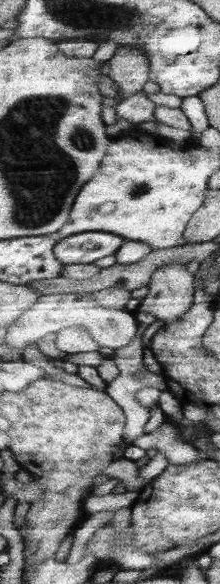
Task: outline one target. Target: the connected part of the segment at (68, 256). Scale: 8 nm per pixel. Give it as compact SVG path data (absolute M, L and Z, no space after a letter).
M108 232L77 233L58 240L55 256L65 265L95 264L99 259L117 255L127 240Z

